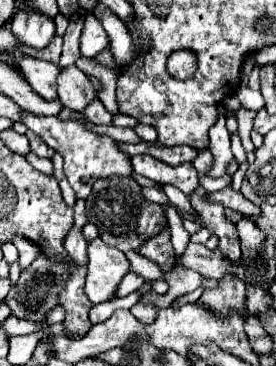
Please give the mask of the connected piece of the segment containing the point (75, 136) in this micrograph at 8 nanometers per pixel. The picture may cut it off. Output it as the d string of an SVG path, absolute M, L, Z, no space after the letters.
M23 113L23 121L31 131L41 135L49 147L53 147L59 155L63 155L65 159L63 169L73 191L77 193L77 199L85 199L91 193L91 187L97 179L107 179L113 175L117 177L131 175L129 157L125 157L125 153L117 149L117 143L111 137L91 133L77 121L61 121L57 117L37 117L31 113Z

